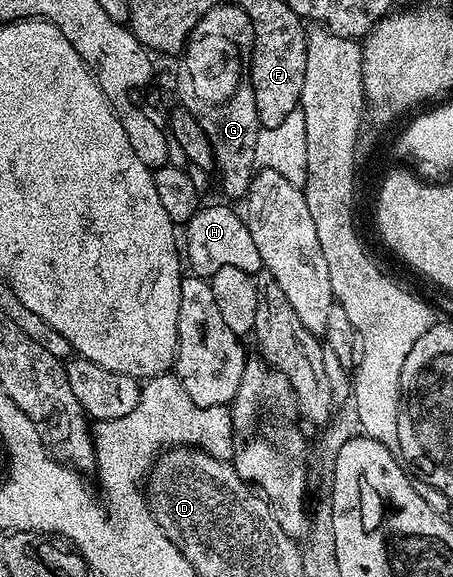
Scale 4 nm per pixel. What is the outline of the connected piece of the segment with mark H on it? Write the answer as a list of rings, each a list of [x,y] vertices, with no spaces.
[[[226,205],[201,206],[190,222],[185,224],[184,231],[186,231],[184,253],[187,264],[189,261],[191,272],[200,278],[210,279],[219,269],[224,268],[240,269],[251,275],[259,274],[263,270],[263,263],[258,254],[258,249],[255,248],[254,239],[250,235],[247,222],[241,216],[239,218],[237,213]]]

